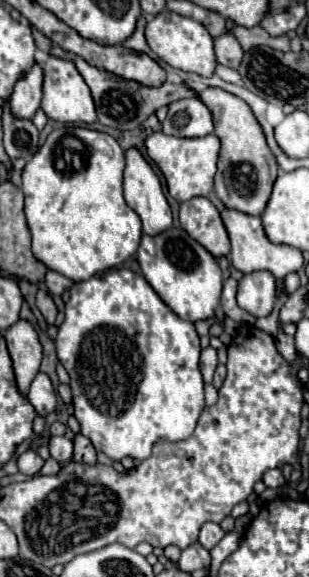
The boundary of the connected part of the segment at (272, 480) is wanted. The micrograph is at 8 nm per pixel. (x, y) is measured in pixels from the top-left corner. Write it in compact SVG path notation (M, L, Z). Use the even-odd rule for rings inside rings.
M267 470L265 476L263 476L263 484L267 488L279 488L285 484L285 478L281 474L281 470Z

